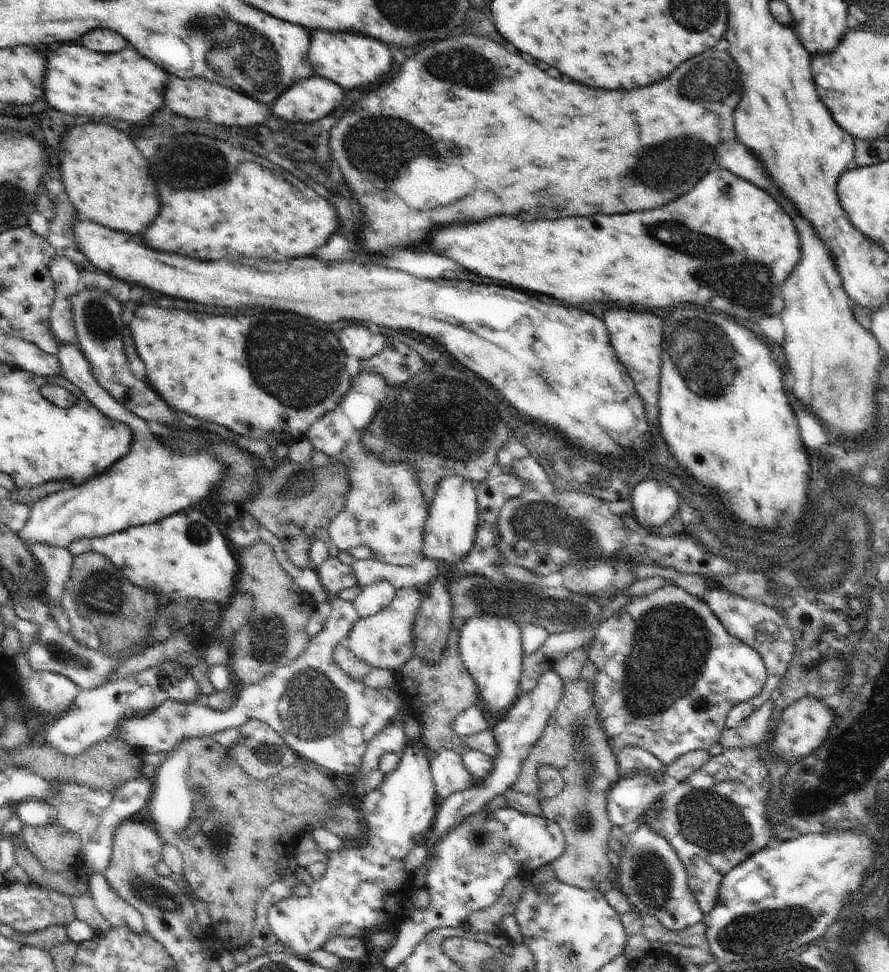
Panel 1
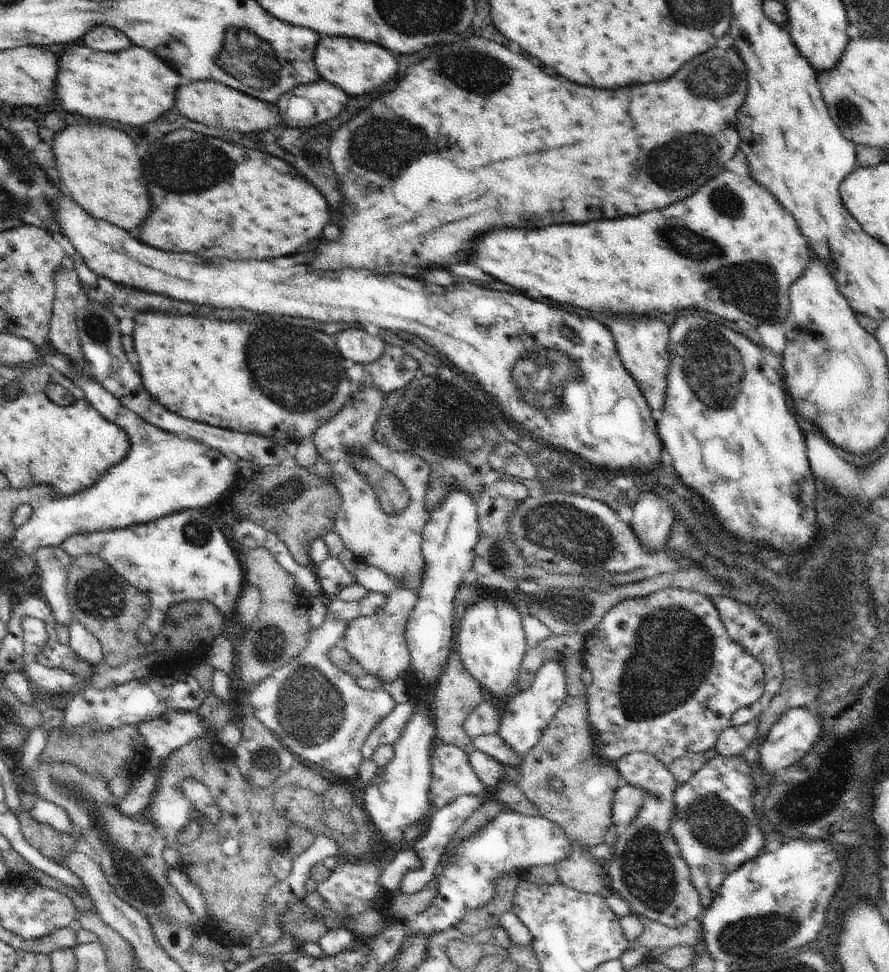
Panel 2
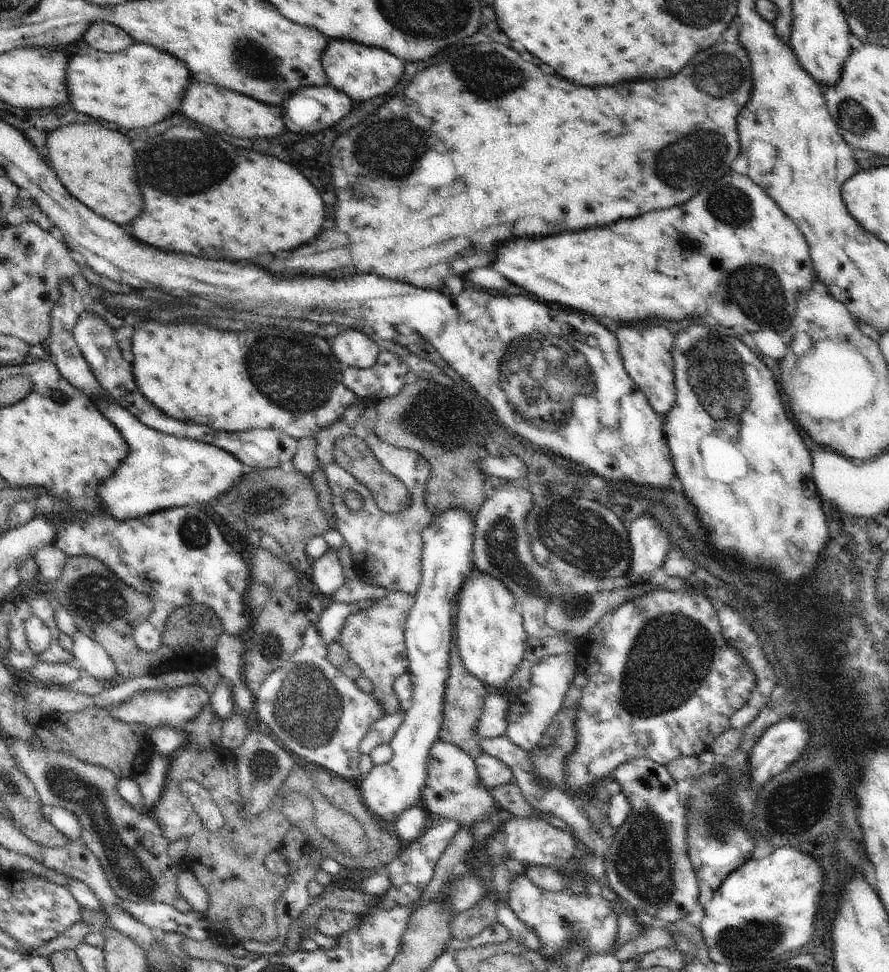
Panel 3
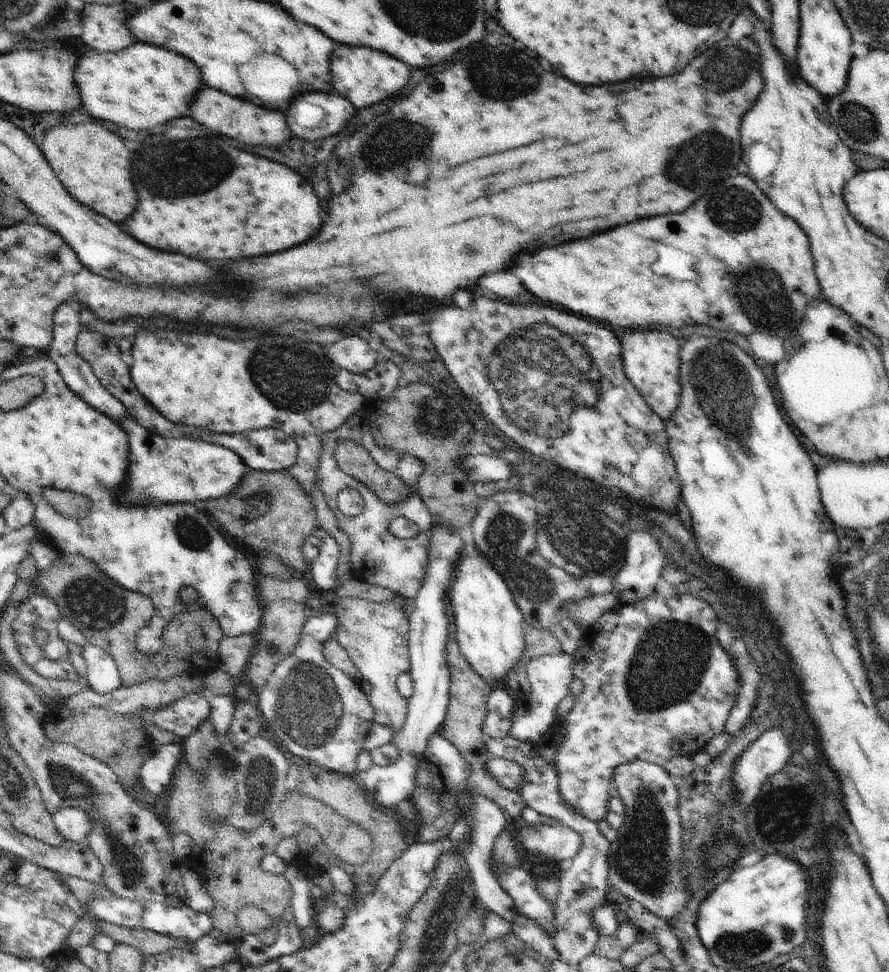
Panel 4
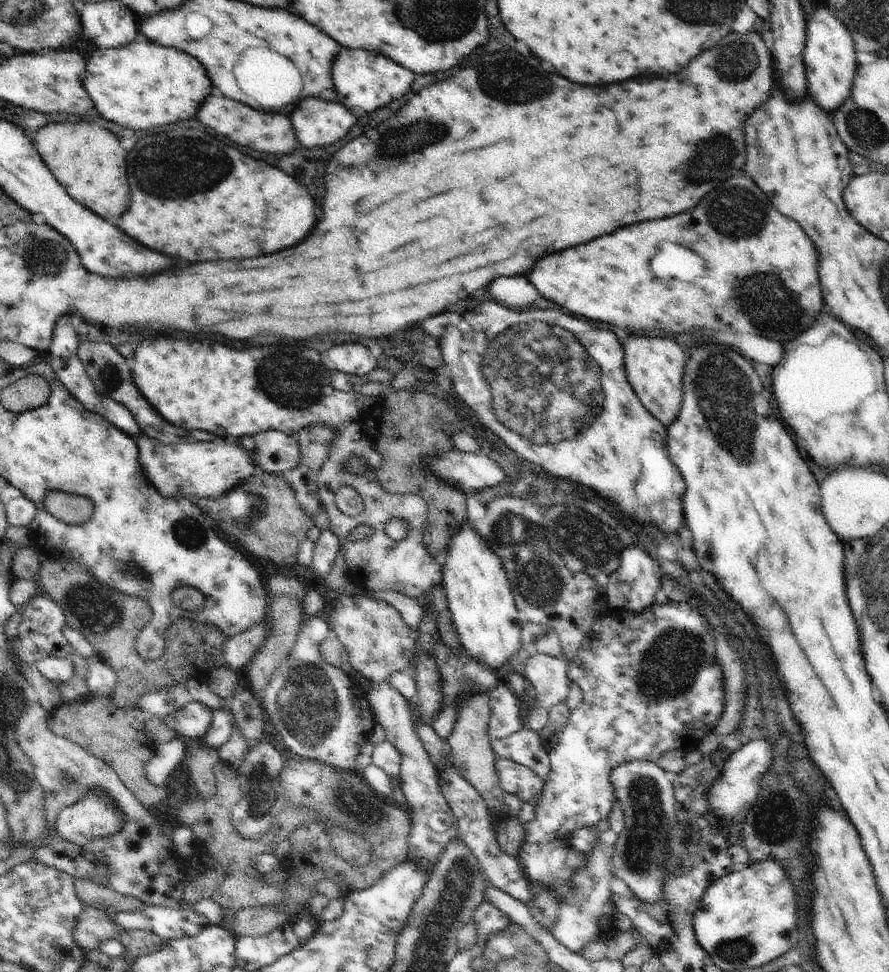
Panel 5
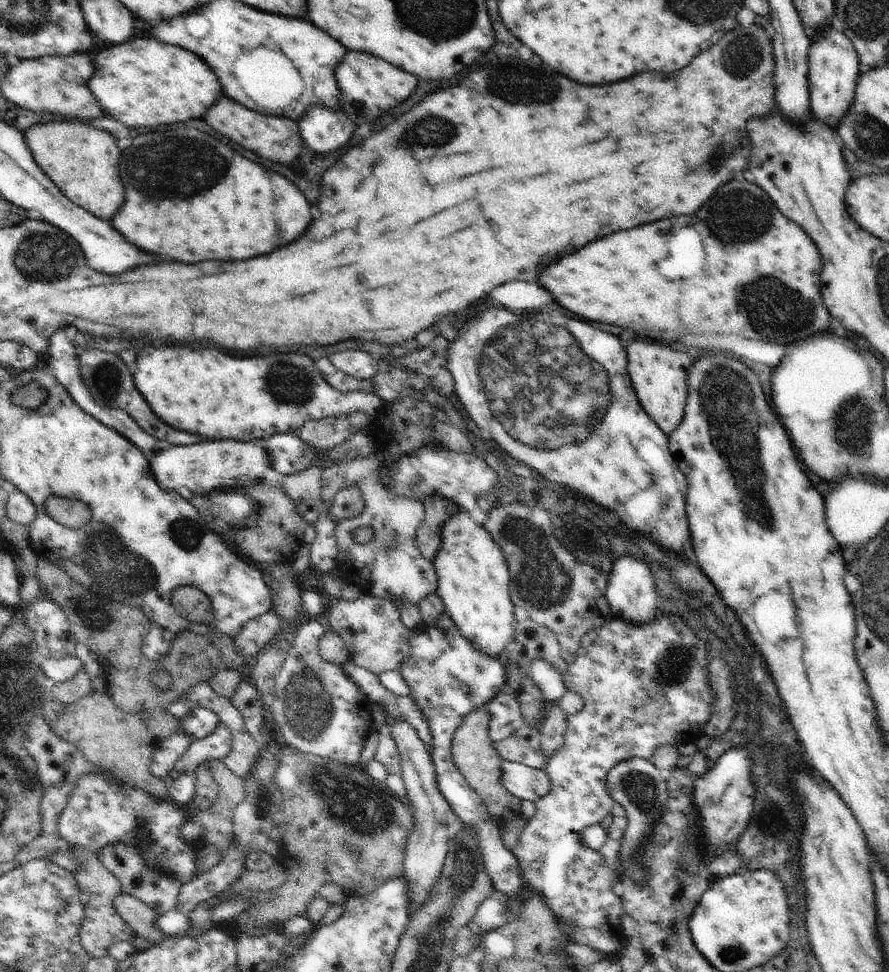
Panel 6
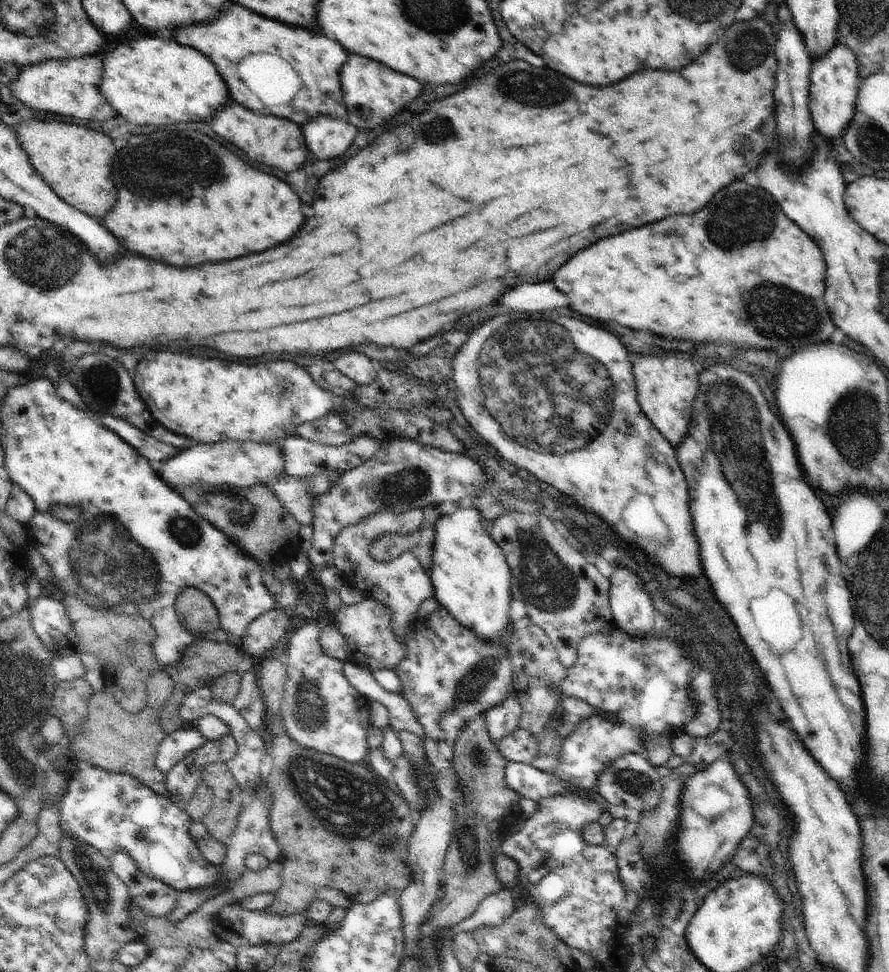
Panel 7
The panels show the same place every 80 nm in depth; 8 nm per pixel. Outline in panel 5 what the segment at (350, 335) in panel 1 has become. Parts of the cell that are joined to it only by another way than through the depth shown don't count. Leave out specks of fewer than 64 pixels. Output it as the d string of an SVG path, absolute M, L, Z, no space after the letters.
M344 344L328 350L330 360L336 364L336 370L351 376L365 377L377 368L376 358L362 344Z

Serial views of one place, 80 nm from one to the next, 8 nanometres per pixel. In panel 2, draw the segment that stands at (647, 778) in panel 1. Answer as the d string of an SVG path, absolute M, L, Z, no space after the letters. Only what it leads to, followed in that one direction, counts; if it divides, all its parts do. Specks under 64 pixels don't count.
M626 784L620 785L613 796L611 821L614 825L627 827L637 815L641 807L644 791L641 788Z

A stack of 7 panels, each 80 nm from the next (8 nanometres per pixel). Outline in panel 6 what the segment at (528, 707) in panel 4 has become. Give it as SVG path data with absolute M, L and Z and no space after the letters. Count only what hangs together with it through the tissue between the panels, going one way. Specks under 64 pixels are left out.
M536 659L530 665L529 675L539 686L548 705L554 705L566 694L567 688L560 674L547 660Z

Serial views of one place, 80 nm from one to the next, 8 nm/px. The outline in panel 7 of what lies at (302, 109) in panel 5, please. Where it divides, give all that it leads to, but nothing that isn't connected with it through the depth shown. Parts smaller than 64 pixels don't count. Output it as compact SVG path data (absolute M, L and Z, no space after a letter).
M322 115L301 127L306 146L318 160L340 158L354 142L358 129L347 120Z

